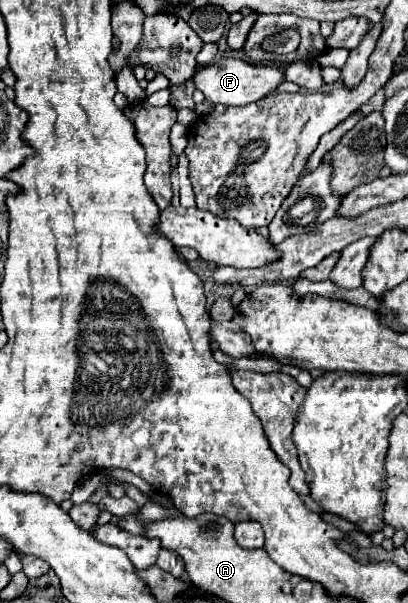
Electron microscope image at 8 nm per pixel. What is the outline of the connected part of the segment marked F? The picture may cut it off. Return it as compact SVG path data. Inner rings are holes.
M219 59L213 65L207 67L197 67L197 73L193 77L195 87L203 91L205 99L211 103L221 103L221 105L249 105L255 103L269 93L275 93L277 87L285 81L285 69L273 67L273 65L251 65L243 59Z

